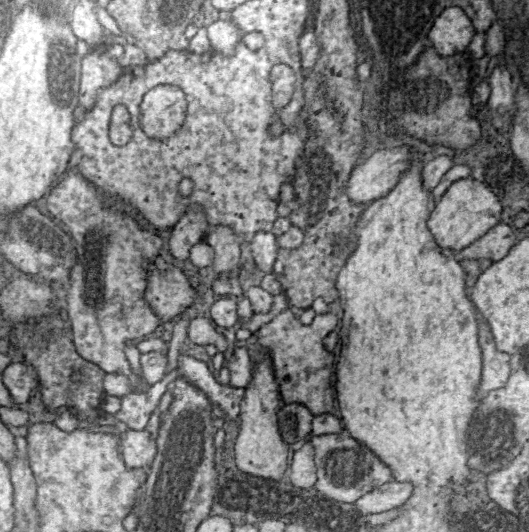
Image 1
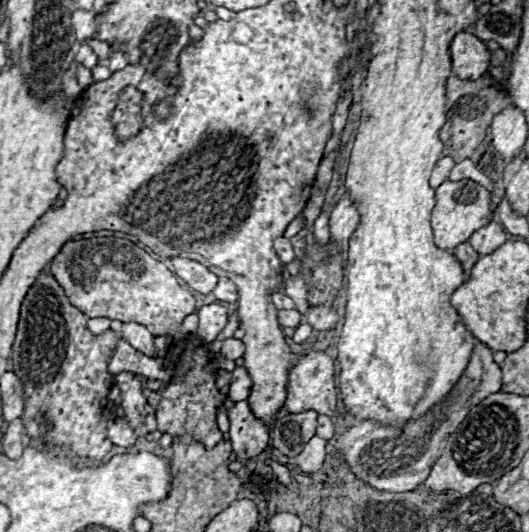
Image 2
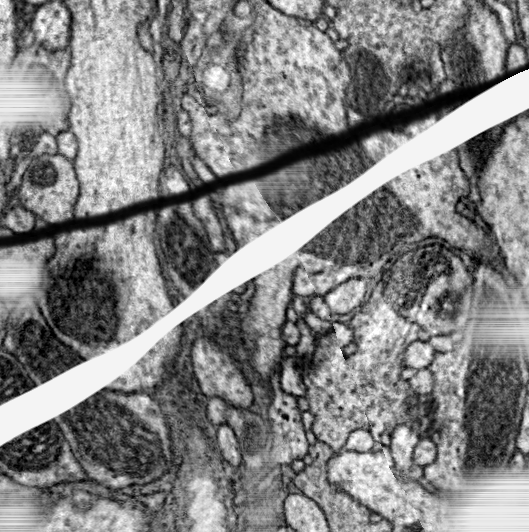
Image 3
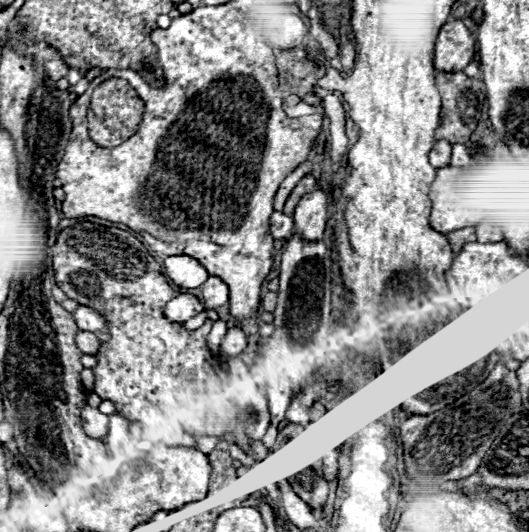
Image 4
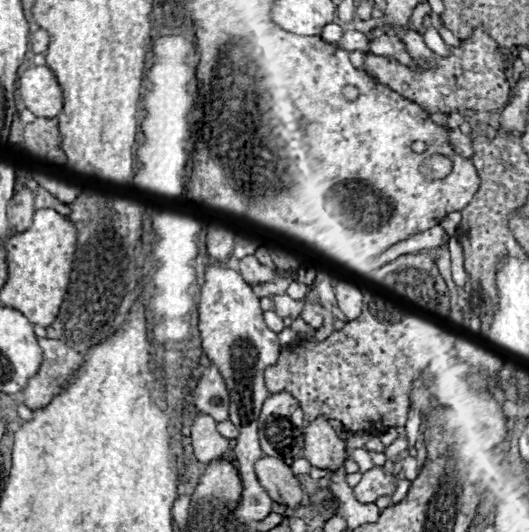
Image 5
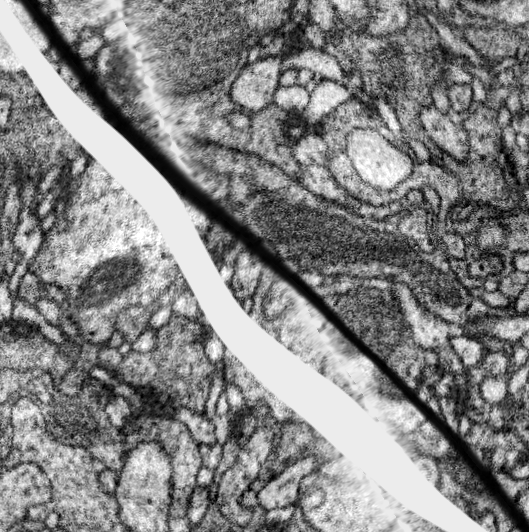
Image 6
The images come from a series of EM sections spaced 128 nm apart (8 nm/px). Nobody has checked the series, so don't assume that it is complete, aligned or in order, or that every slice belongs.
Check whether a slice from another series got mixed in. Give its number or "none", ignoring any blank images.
6

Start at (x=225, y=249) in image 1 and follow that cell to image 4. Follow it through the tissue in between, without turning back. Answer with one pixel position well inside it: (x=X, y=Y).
(x=215, y=293)

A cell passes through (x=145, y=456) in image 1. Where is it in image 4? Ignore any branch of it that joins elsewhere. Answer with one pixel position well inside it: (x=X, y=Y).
(x=95, y=424)

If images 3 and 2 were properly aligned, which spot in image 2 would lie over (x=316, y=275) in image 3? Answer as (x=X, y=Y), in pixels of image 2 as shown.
(x=228, y=267)

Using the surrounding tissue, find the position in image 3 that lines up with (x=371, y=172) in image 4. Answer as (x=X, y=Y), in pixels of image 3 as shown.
(x=126, y=162)

